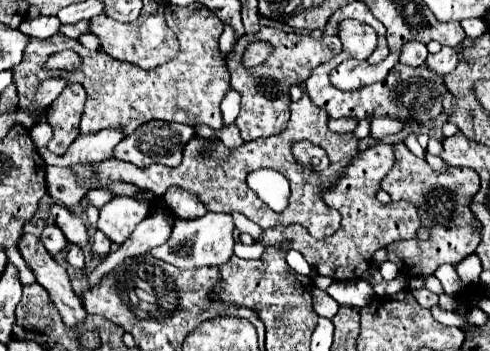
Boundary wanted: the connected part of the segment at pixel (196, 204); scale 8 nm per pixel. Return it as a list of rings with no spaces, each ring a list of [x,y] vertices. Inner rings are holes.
[[[169,187],[163,199],[171,205],[173,213],[181,219],[196,219],[207,213],[205,203],[181,187]]]

